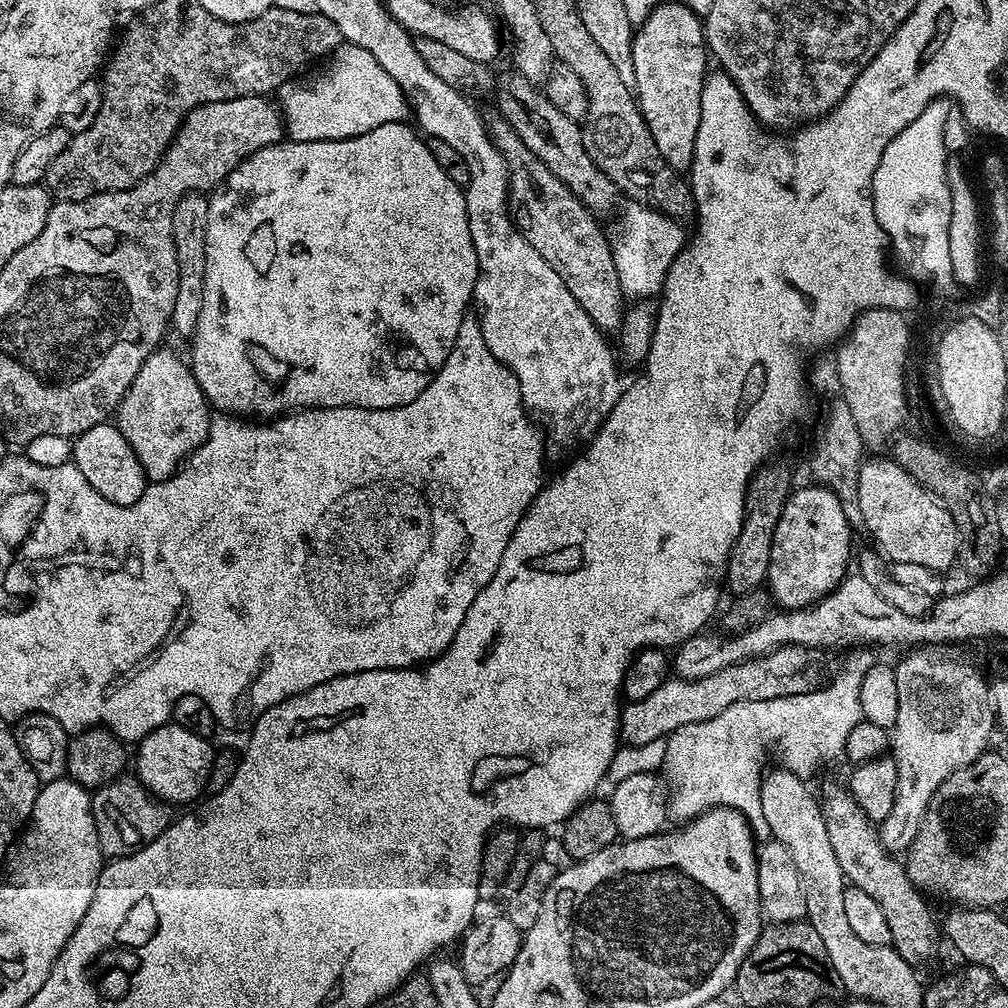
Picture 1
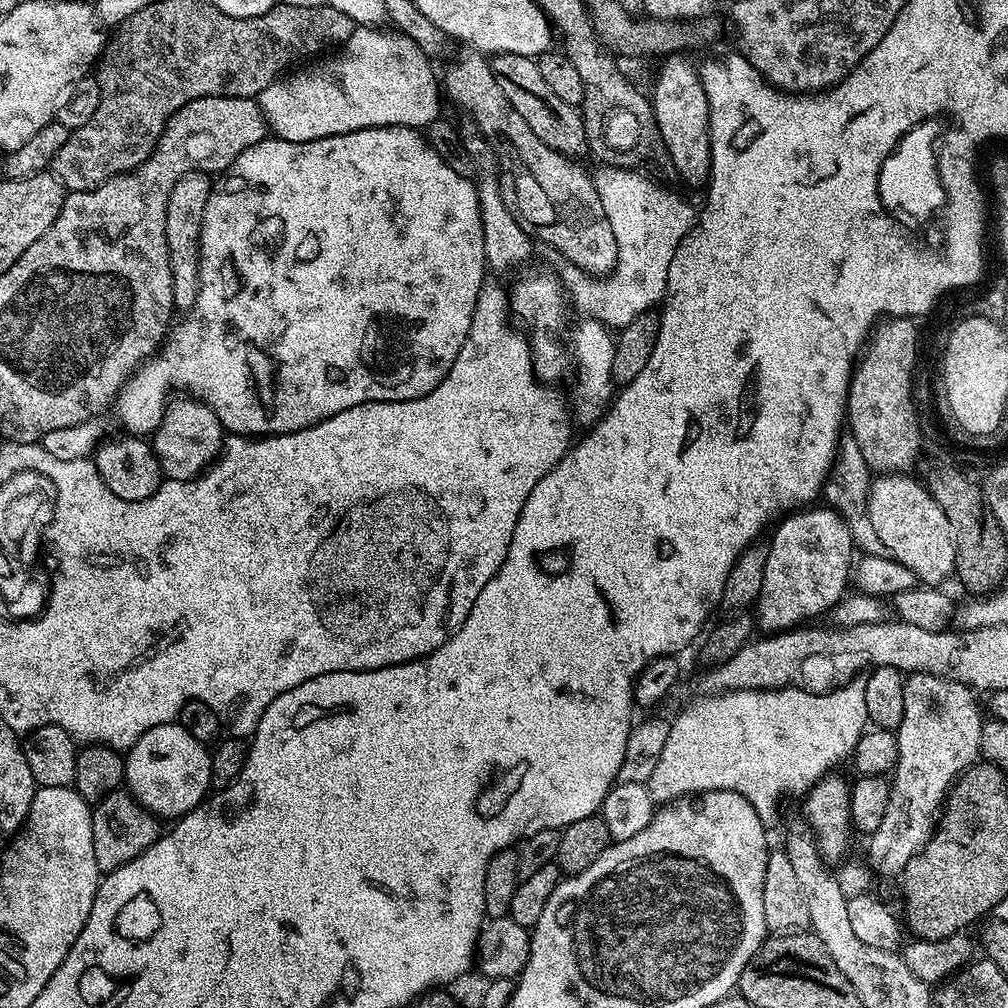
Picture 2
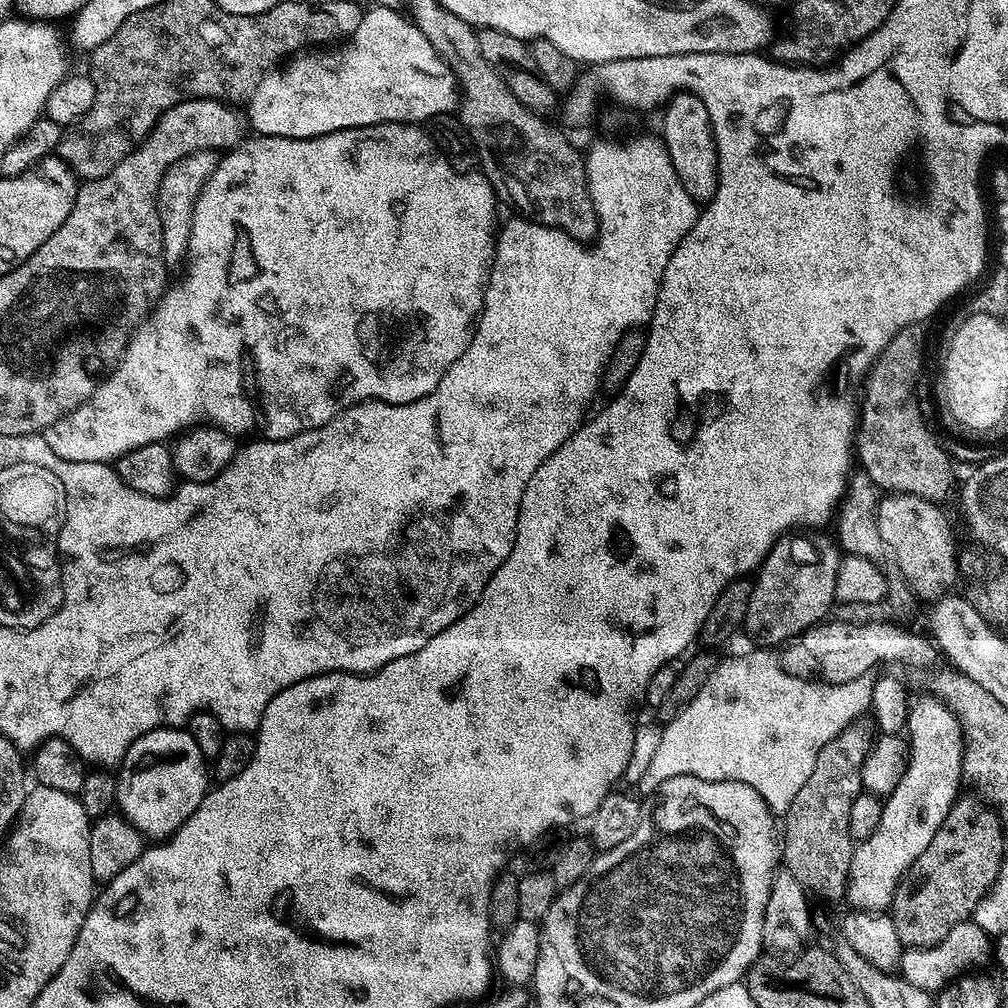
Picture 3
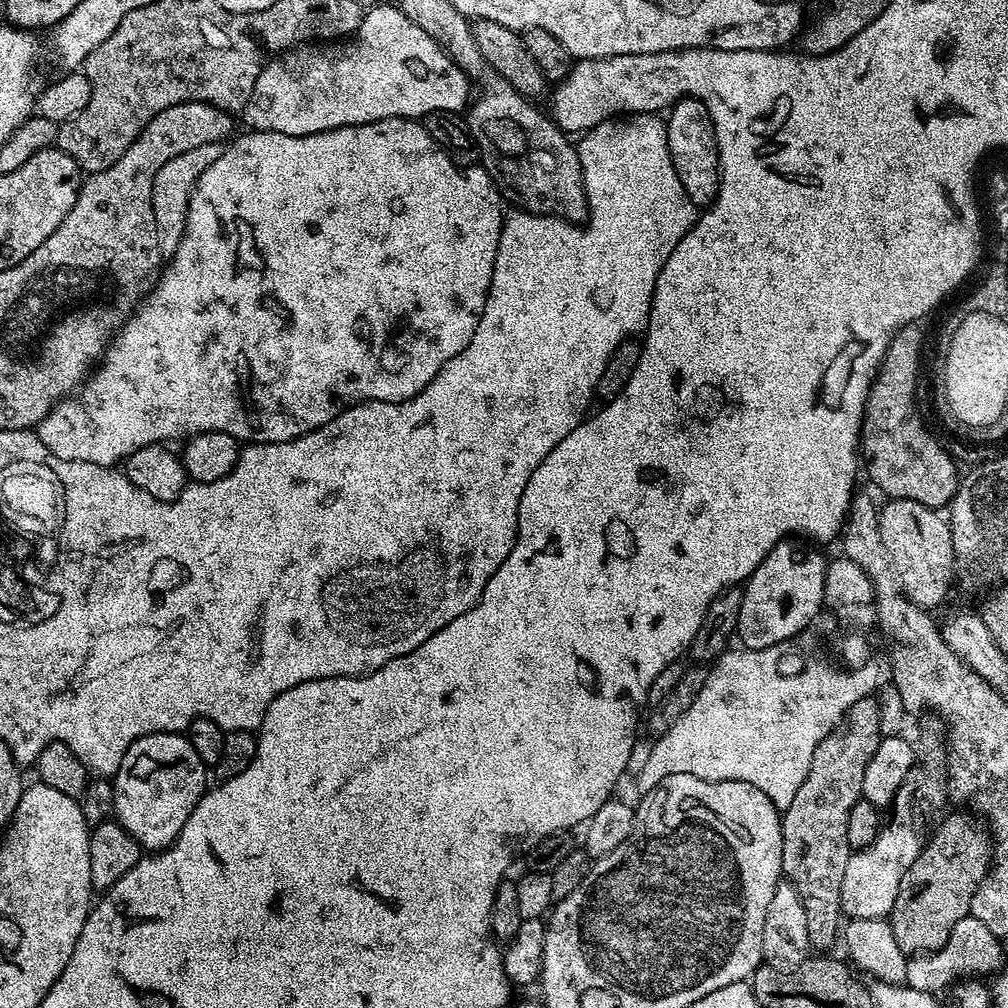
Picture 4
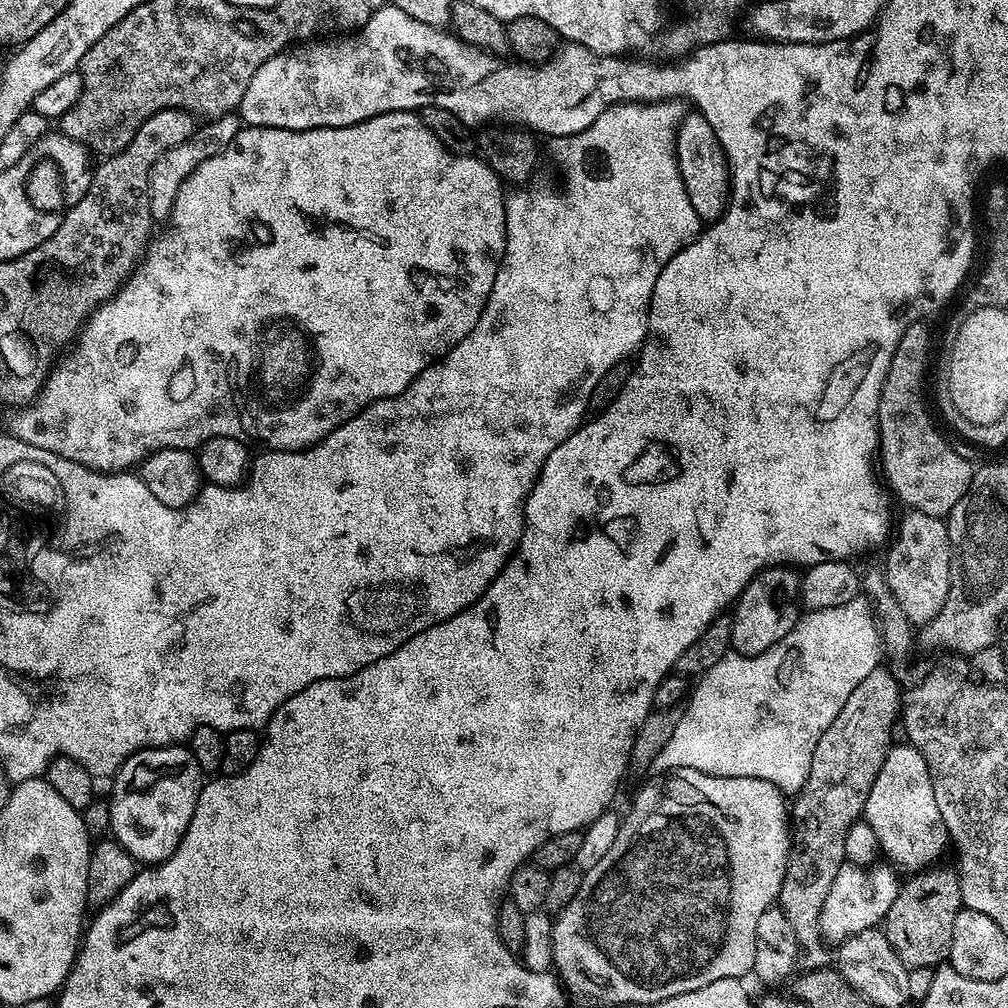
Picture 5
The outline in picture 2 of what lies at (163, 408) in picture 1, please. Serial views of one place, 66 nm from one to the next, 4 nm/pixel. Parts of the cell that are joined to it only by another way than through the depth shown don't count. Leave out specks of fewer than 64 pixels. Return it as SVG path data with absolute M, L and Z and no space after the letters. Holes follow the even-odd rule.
M180 398L184 400L169 399L165 409L164 417L160 419L160 425L156 431L151 433L150 443L152 450L158 462L160 463L160 471L169 480L195 480L207 469L220 454L220 449L224 446L226 433L224 428L218 422L218 418L214 414L214 410L210 410L208 404L203 404L195 398Z

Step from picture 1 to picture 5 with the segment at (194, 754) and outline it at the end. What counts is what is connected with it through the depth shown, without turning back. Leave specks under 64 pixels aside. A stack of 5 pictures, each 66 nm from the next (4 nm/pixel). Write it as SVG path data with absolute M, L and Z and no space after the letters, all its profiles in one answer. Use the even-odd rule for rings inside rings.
M173 742L163 748L141 748L129 756L116 773L112 784L112 796L108 800L110 810L111 835L123 846L137 862L144 866L155 866L160 861L170 858L194 818L194 806L202 787L202 770L194 758L191 747Z

